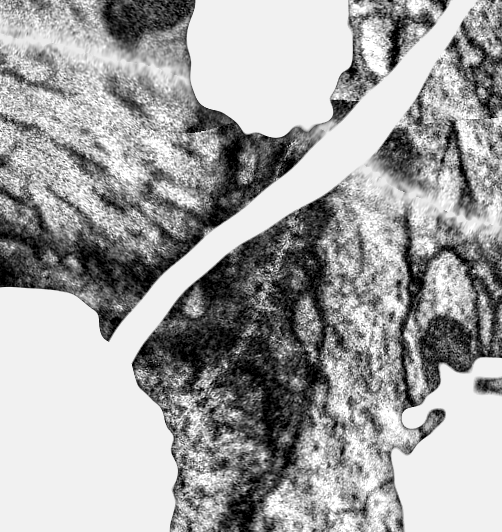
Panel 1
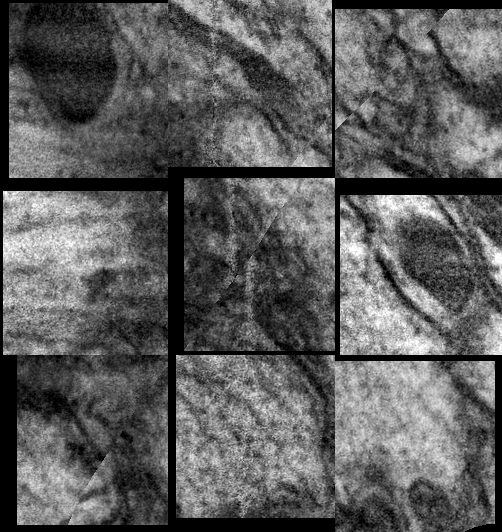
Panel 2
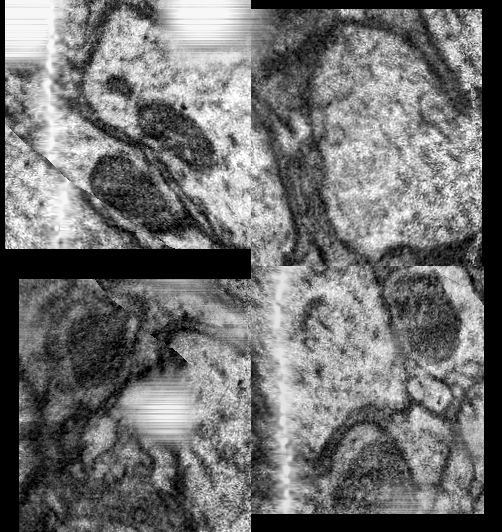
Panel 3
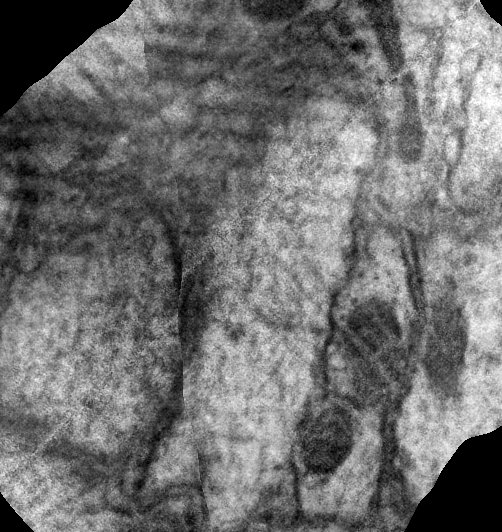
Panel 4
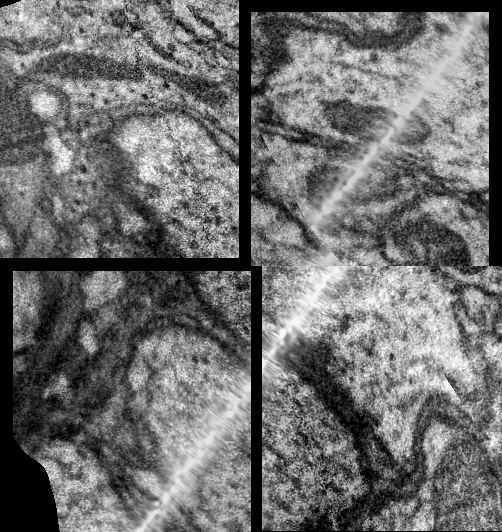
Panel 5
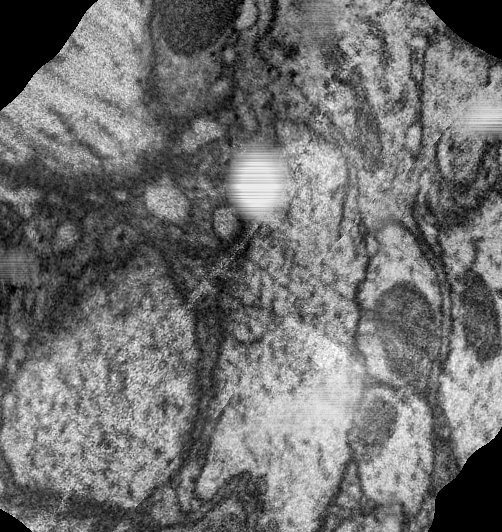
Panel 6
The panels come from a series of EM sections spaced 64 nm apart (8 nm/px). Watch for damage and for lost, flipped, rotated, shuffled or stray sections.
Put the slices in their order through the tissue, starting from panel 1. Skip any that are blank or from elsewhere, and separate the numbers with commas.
1, 2, 6, 4, 5, 3

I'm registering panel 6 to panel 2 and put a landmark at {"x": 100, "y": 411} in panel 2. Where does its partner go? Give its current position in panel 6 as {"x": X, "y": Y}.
{"x": 33, "y": 320}

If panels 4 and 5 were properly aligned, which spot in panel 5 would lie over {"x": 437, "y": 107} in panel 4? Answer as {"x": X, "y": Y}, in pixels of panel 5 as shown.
{"x": 188, "y": 57}

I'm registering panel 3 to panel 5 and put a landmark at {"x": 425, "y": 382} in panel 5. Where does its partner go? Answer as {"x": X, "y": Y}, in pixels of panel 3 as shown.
{"x": 360, "y": 407}

